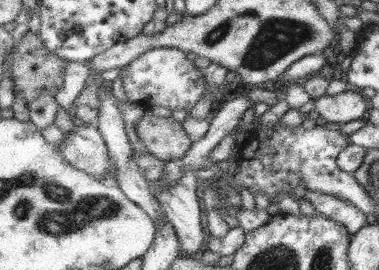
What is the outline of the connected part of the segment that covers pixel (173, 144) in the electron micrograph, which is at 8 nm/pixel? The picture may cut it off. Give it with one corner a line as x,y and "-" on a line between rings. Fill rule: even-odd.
146,110
134,126
147,152
163,161
183,157
193,143
172,115
160,117

